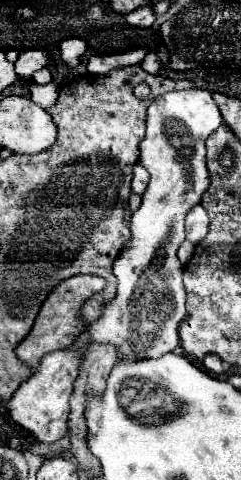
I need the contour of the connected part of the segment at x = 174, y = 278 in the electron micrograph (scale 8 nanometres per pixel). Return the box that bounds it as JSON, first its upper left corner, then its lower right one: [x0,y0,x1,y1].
[91,88,223,358]

